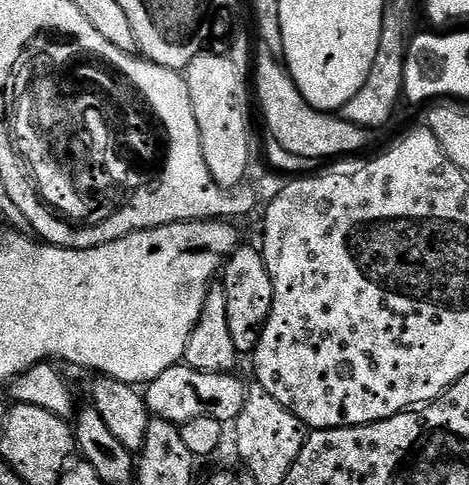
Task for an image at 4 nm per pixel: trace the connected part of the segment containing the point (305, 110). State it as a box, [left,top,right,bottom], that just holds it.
[253,46,371,162]

